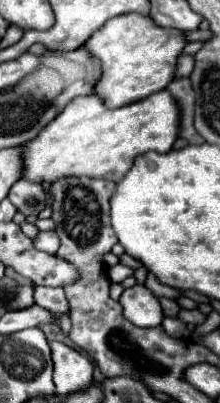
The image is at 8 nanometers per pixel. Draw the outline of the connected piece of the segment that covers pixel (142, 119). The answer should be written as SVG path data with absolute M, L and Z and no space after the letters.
M167 89L117 109L105 107L103 99L93 93L75 97L33 141L25 143L23 177L35 183L51 183L63 177L87 175L117 183L141 153L167 153L177 139L179 121L179 105Z

